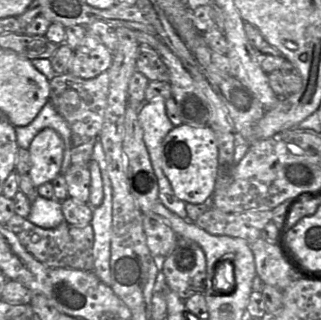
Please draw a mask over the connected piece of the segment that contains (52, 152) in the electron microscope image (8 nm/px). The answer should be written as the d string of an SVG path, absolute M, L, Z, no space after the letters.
M51 128L41 130L32 140L29 176L33 185L52 182L60 174L64 154L64 141L57 131Z

